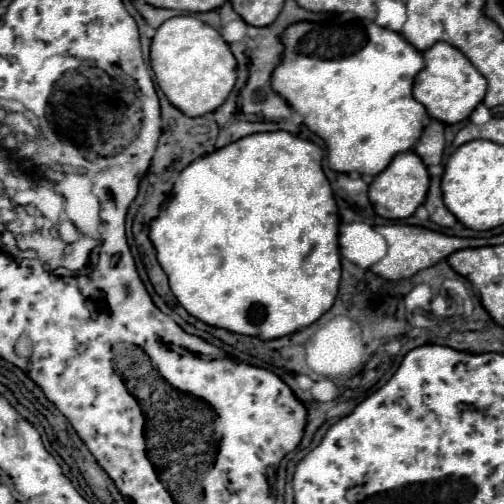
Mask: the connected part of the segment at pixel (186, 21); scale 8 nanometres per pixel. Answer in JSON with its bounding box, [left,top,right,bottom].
[150,15,236,117]

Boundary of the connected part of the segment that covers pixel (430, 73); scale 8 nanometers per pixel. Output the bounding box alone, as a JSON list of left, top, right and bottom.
[414,43,486,123]

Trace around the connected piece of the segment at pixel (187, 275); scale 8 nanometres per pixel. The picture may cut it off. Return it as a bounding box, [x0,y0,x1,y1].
[150,131,340,339]

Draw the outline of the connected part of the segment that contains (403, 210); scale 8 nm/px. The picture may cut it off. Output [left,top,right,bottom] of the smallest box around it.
[370,151,430,219]

